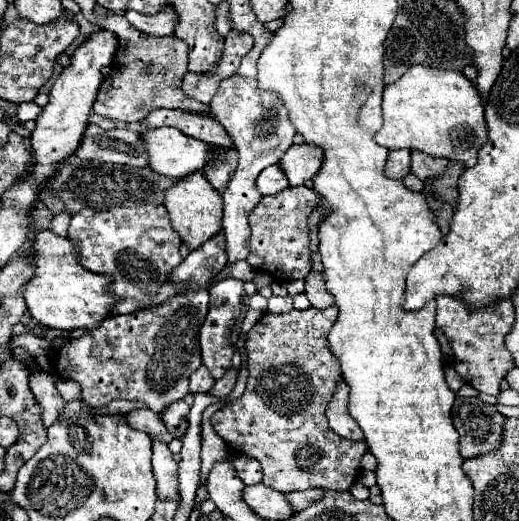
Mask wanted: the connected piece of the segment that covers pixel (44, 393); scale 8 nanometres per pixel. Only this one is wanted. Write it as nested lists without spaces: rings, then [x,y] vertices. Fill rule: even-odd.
[[[45,371],[31,373],[31,377],[29,377],[29,387],[41,407],[41,421],[43,421],[45,429],[49,429],[61,417],[63,407],[65,407],[63,397],[57,393],[55,381],[57,381],[55,375],[45,373]]]

